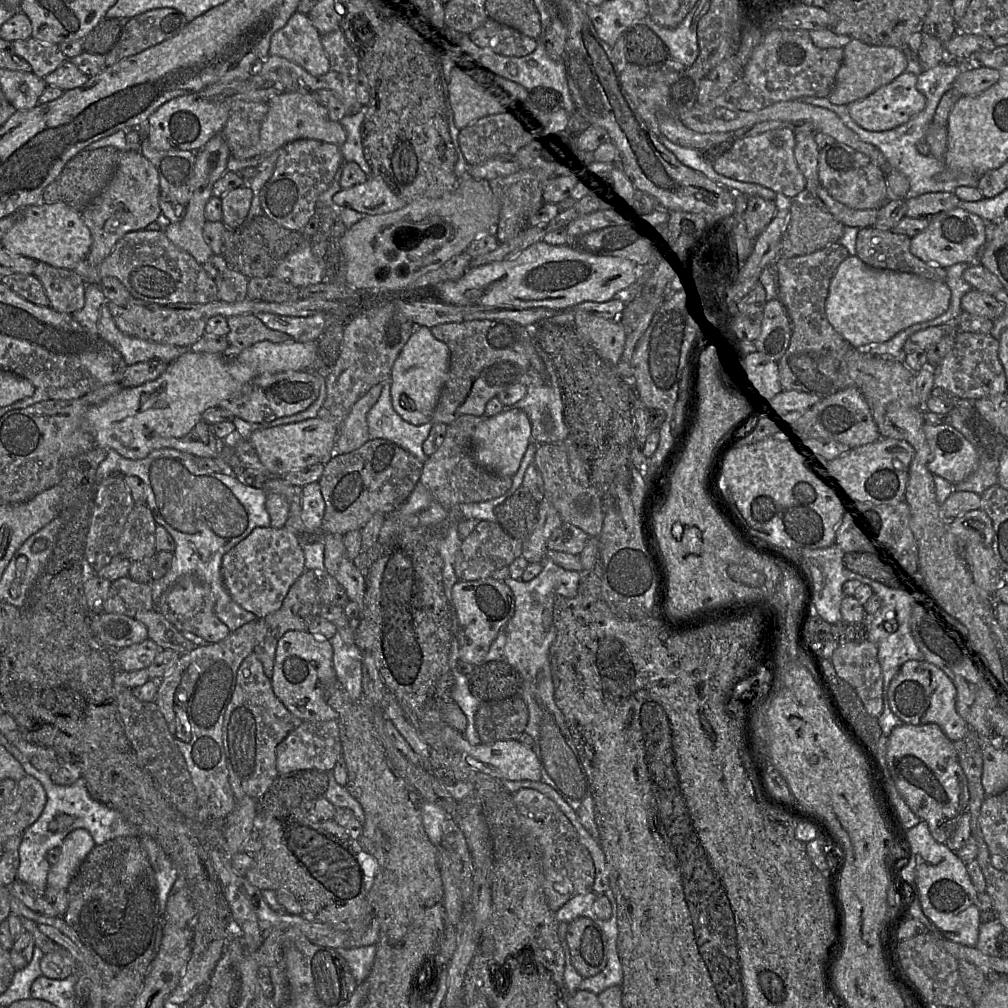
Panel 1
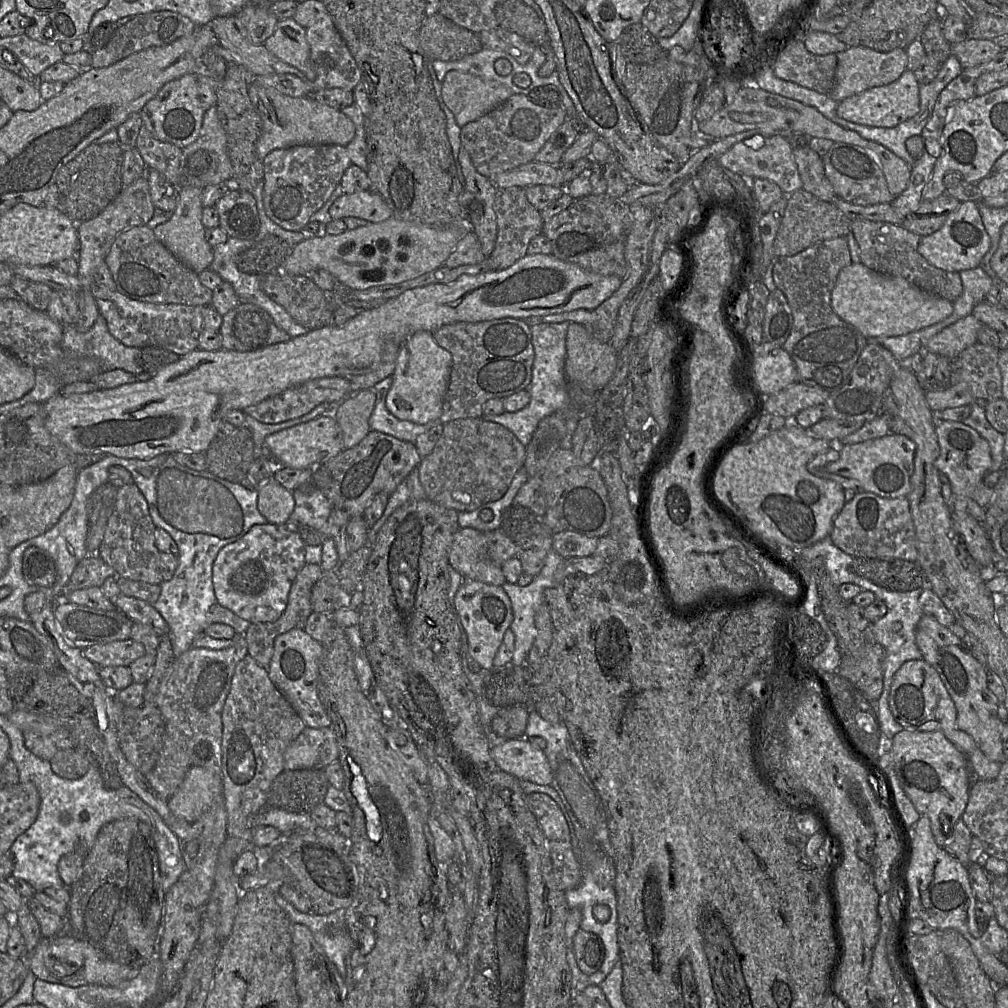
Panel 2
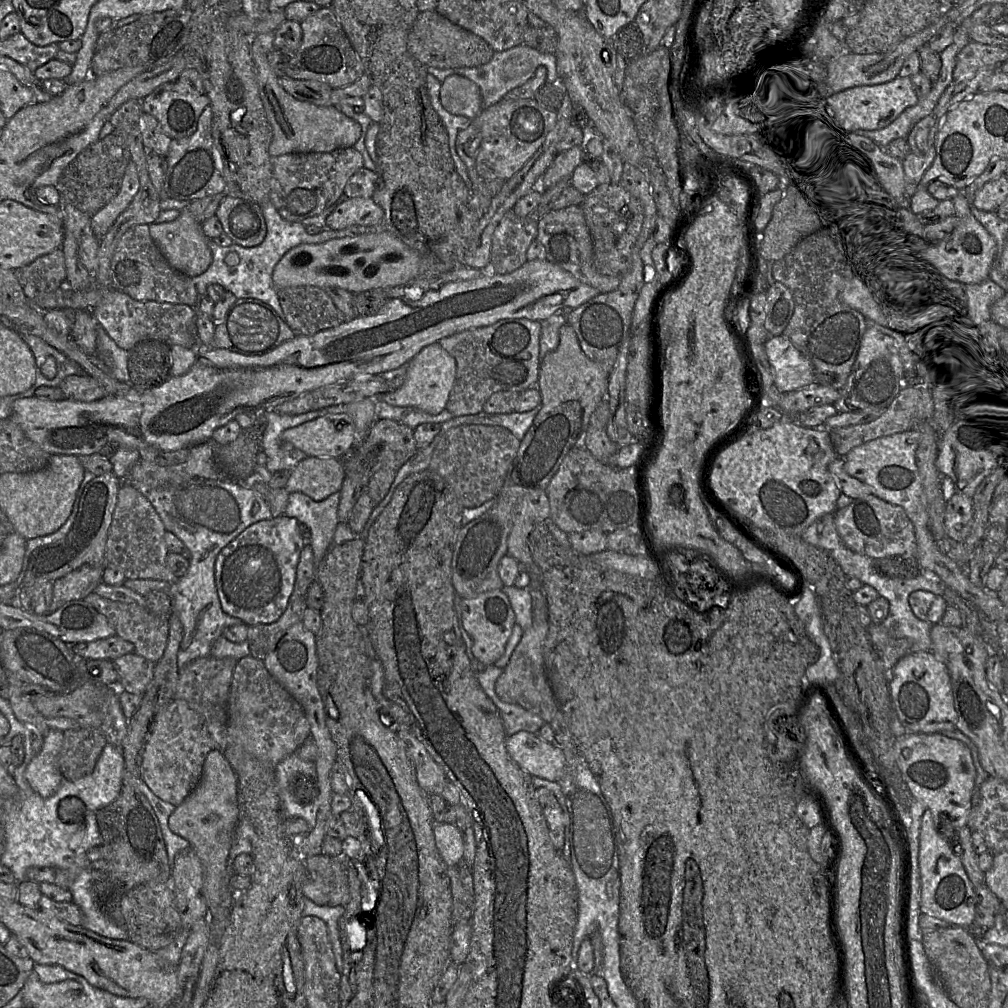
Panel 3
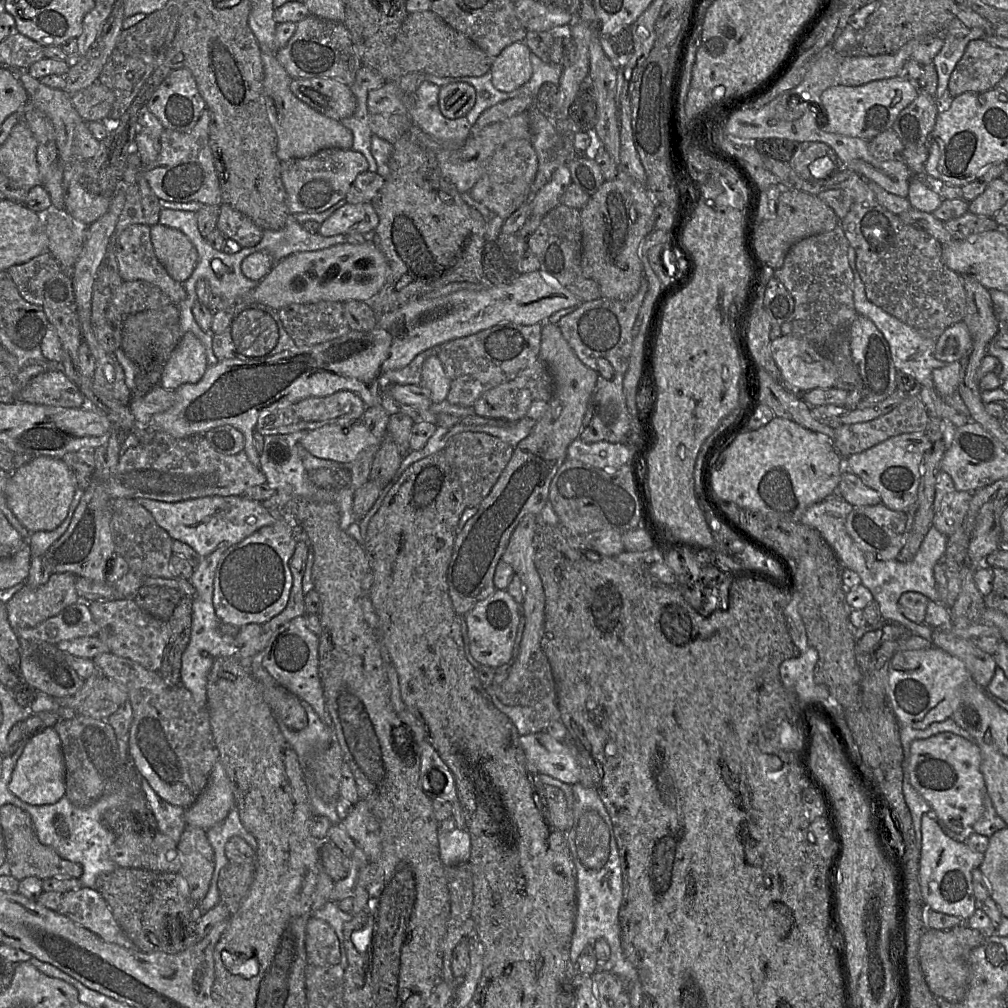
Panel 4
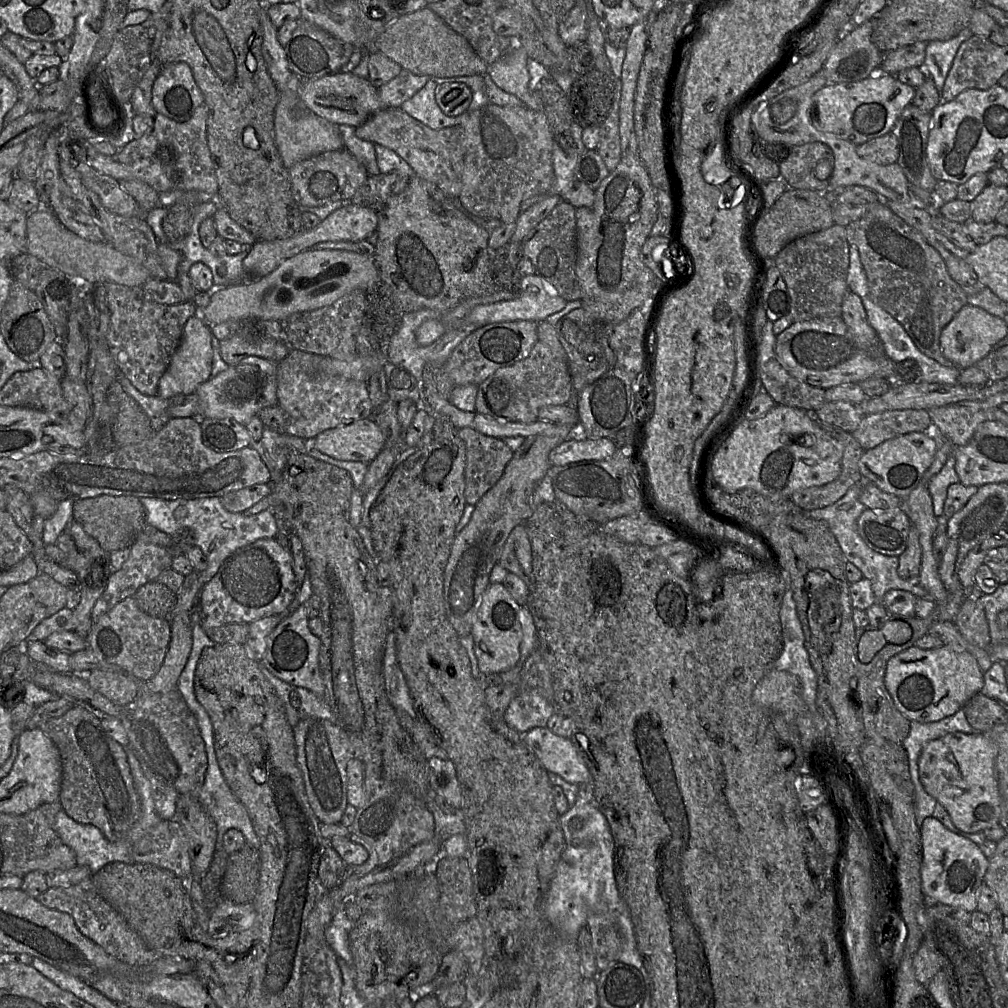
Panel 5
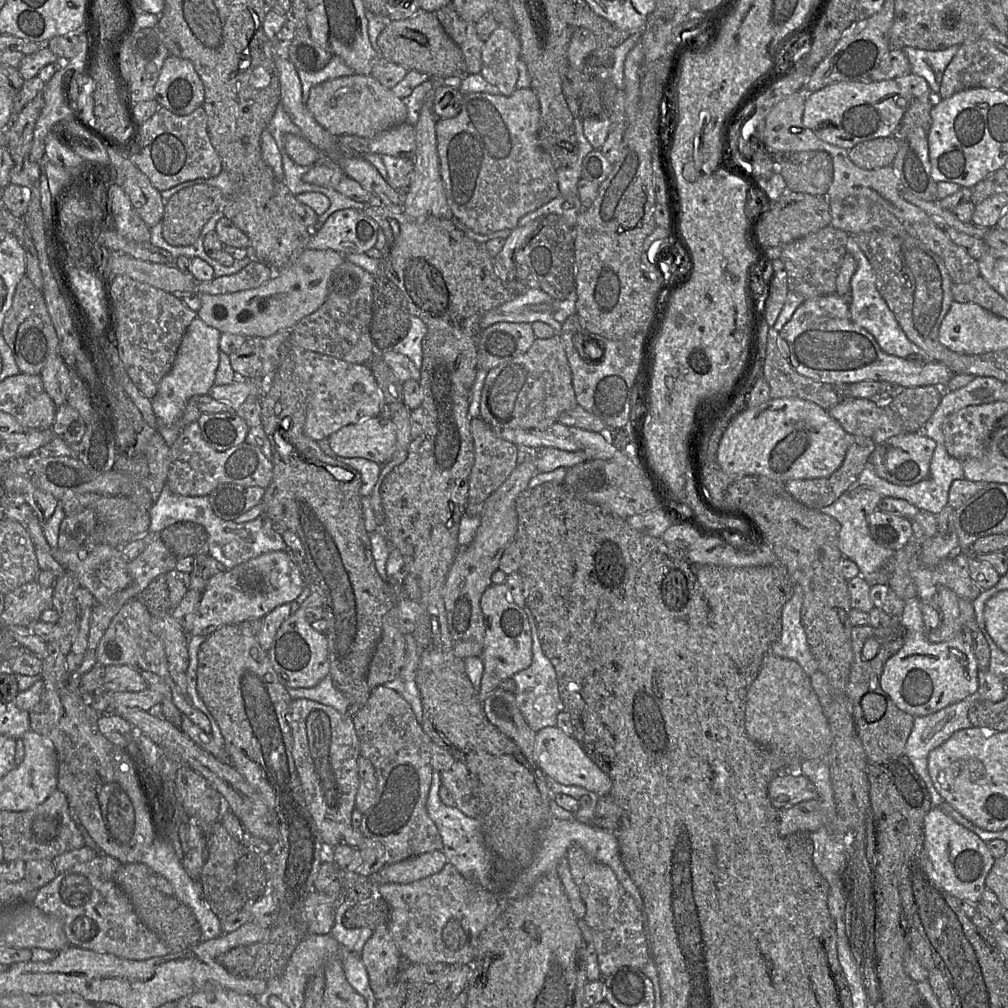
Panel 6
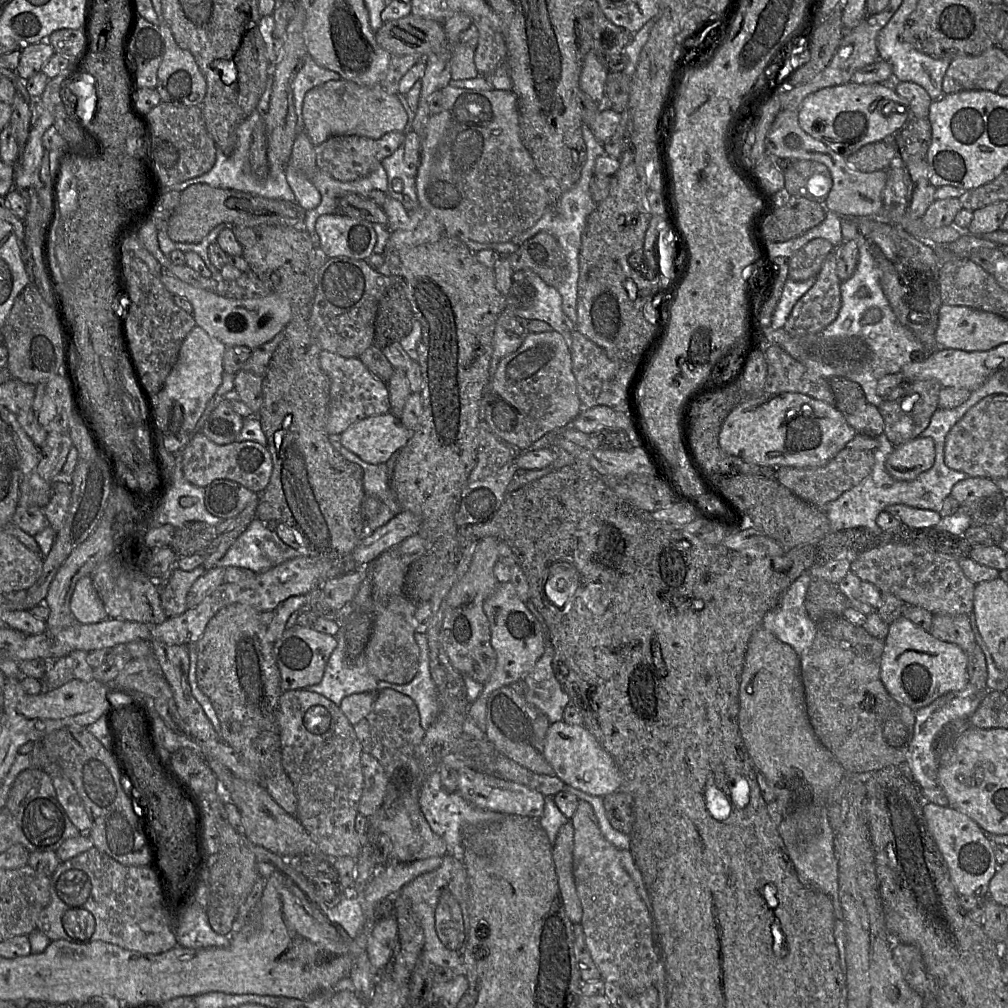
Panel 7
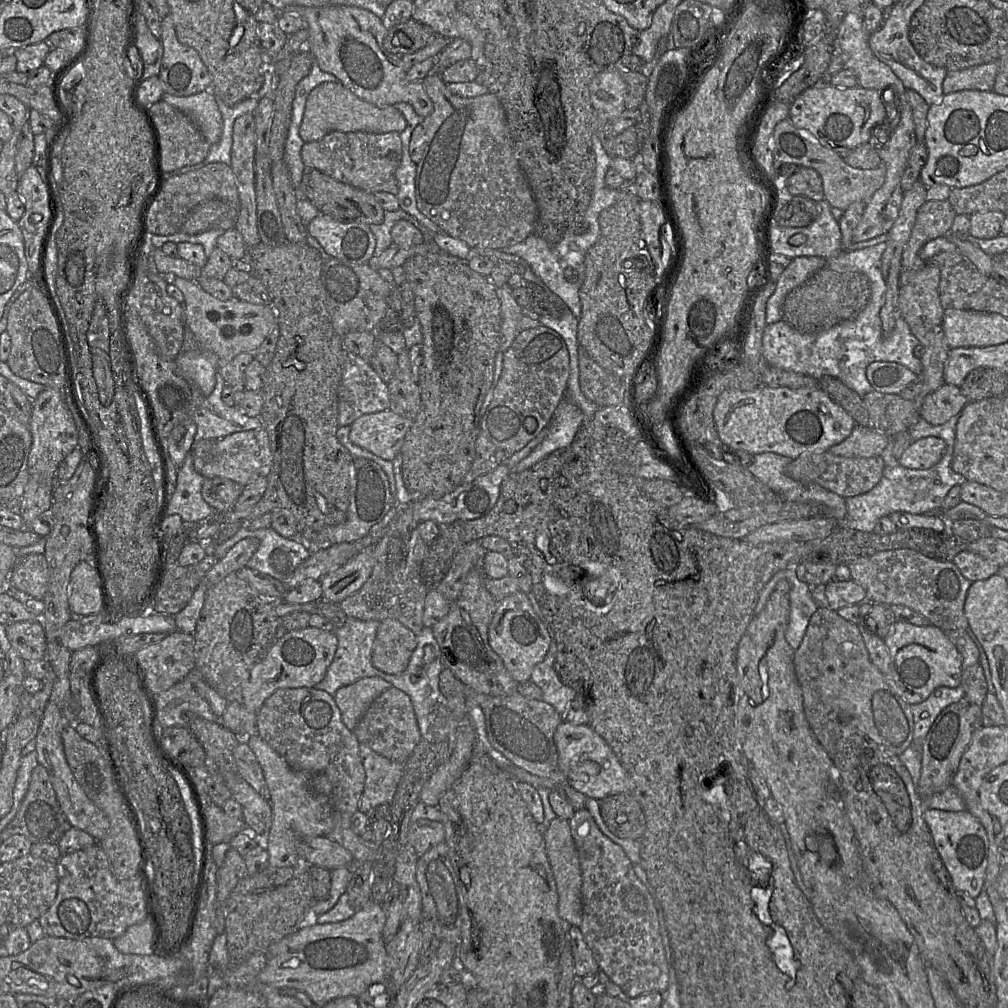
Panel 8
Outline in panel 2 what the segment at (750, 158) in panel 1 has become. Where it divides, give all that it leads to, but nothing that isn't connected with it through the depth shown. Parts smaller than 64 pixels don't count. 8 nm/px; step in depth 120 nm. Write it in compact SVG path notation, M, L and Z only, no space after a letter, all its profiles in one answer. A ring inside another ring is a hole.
M770 135L765 137L764 144L759 149L747 147L743 141L736 143L726 153L718 158L719 164L735 174L739 174L748 180L756 178L767 179L776 183L784 195L803 189L803 184L793 156L793 149L789 140L782 135Z

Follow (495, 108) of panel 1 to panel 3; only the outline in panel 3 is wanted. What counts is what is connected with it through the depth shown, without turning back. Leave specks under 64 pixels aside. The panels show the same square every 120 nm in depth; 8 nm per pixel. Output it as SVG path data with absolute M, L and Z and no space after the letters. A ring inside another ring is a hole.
M451 75L440 88L440 102L449 113L474 119L482 111L482 94L473 81Z

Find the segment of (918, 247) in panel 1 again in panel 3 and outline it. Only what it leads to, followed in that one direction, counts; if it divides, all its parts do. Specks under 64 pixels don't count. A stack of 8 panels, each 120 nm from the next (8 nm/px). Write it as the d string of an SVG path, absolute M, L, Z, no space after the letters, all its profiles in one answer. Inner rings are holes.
M964 194L953 198L955 214L960 218L959 224L946 237L932 238L927 249L928 257L946 273L962 280L983 280L989 273L996 258L996 241L987 229L971 212L971 202Z

